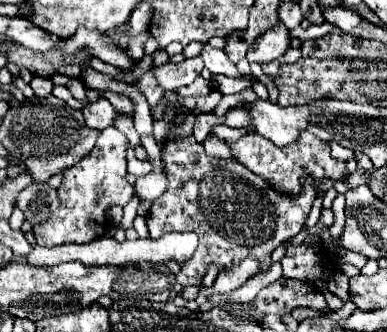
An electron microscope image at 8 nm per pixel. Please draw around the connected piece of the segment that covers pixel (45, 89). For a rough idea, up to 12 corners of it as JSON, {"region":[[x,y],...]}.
{"region":[[34,78],[30,86],[36,96],[48,96],[52,82],[48,78]]}

